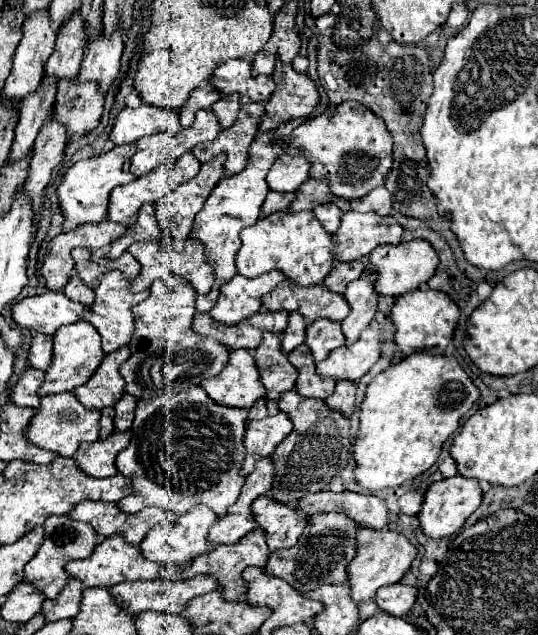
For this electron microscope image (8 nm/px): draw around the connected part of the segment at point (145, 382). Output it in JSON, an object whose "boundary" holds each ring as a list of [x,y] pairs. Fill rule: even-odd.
{"boundary":[[[178,279],[176,287],[172,291],[166,289],[166,293],[154,293],[154,287],[150,287],[150,297],[132,307],[136,329],[128,343],[130,359],[120,365],[120,375],[126,381],[124,393],[138,401],[180,393],[198,385],[202,379],[218,375],[226,367],[230,351],[214,339],[200,337],[192,331],[196,295],[198,293],[184,279]]]}

